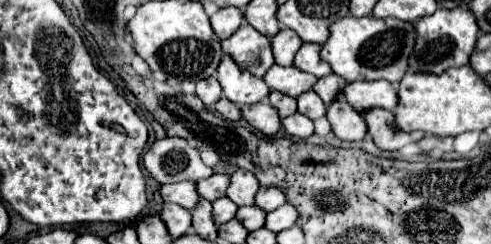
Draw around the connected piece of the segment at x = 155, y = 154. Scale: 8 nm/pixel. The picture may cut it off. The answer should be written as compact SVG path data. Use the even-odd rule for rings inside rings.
M164 137L154 141L142 161L146 171L158 183L200 181L214 173L202 163L198 149L190 147L180 137Z

